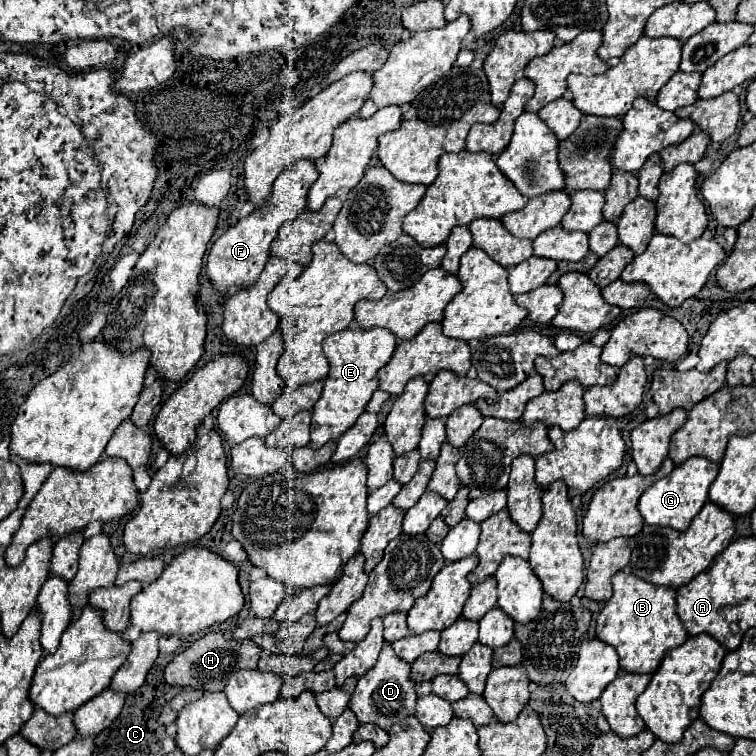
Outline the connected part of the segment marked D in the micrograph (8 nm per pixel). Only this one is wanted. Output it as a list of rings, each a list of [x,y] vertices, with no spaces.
[[[385,642],[377,664],[357,680],[357,686],[349,700],[349,708],[355,712],[361,724],[373,722],[379,728],[389,730],[395,722],[415,714],[415,702],[417,690],[415,682],[411,680],[411,666],[407,666],[407,662],[399,662],[399,658],[395,658],[395,650],[391,650],[391,642]]]

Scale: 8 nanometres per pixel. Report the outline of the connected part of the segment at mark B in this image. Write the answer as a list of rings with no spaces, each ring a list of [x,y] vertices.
[[[623,570],[613,574],[613,596],[605,602],[597,618],[597,638],[611,644],[619,654],[619,664],[627,672],[653,674],[667,650],[681,646],[689,634],[675,612],[675,590],[651,586]]]

